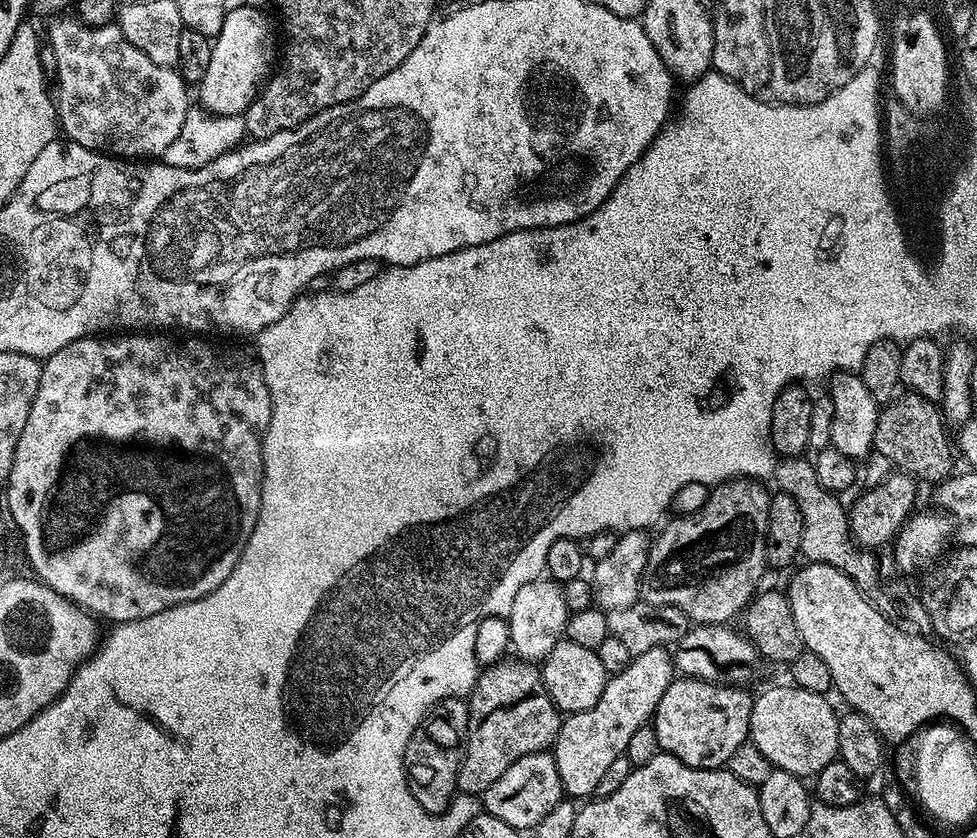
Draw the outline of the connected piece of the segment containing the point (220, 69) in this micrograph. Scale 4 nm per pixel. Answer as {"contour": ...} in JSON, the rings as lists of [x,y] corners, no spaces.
{"contour":[[[243,2],[236,8],[229,7],[222,22],[221,32],[212,40],[210,66],[206,69],[206,78],[198,85],[199,103],[214,115],[239,116],[248,111],[262,85],[269,79],[272,64],[272,24],[268,16],[260,8],[251,8],[248,2]]]}

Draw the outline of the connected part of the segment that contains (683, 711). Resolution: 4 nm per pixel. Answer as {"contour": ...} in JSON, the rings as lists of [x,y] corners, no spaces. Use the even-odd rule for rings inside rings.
{"contour":[[[691,678],[673,679],[666,694],[662,694],[662,702],[658,702],[654,717],[661,749],[691,768],[724,768],[730,754],[734,754],[734,750],[738,750],[738,746],[749,739],[748,727],[753,699],[753,693],[748,693],[748,690],[740,686],[711,684]]]}

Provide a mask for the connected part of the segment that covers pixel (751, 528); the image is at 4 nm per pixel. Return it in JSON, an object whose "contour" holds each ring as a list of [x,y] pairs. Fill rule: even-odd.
{"contour":[[[737,478],[726,480],[722,484],[715,485],[708,493],[706,506],[698,510],[693,516],[676,516],[660,532],[660,537],[651,541],[648,557],[646,558],[646,570],[640,579],[640,600],[646,604],[661,604],[662,606],[674,606],[680,608],[687,614],[693,625],[701,624],[723,624],[727,625],[732,619],[739,617],[748,606],[748,601],[757,593],[759,579],[762,578],[768,558],[768,501],[770,499],[769,489],[764,489],[761,481],[751,478]]]}

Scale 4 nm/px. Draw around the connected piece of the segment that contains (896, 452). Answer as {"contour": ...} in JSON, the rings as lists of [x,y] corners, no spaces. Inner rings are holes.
{"contour":[[[908,392],[907,394],[897,395],[896,399],[890,404],[883,405],[880,417],[877,420],[877,434],[875,440],[875,451],[886,454],[890,458],[893,469],[905,472],[907,476],[912,476],[916,481],[924,480],[929,486],[935,486],[942,480],[947,480],[953,475],[952,452],[954,456],[954,444],[948,441],[949,429],[946,427],[945,417],[938,407],[937,401],[927,400],[918,394]]]}

